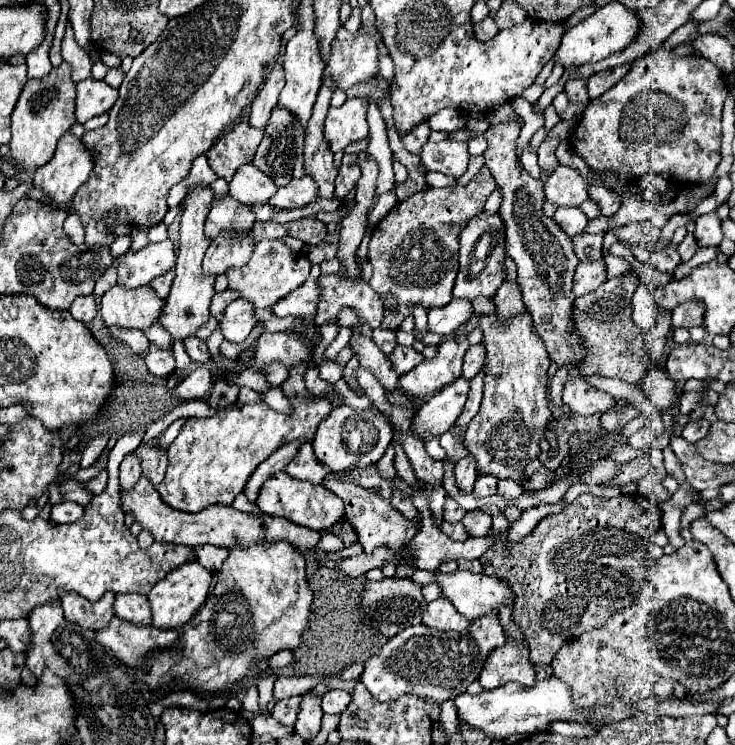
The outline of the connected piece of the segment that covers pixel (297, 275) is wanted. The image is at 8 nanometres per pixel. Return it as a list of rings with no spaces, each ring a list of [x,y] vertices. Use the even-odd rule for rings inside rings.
[[[263,239],[255,245],[255,251],[247,265],[229,269],[225,275],[229,279],[229,287],[239,291],[243,299],[253,303],[255,307],[271,307],[273,303],[283,299],[283,295],[299,287],[299,283],[305,283],[309,271],[311,271],[311,261],[305,257],[305,253],[291,251],[281,239],[273,241]]]

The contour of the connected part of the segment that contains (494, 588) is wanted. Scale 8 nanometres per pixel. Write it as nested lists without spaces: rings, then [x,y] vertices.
[[[459,569],[455,573],[437,573],[437,583],[443,589],[443,597],[471,623],[489,613],[499,613],[501,605],[515,603],[515,593],[507,581],[493,575]]]

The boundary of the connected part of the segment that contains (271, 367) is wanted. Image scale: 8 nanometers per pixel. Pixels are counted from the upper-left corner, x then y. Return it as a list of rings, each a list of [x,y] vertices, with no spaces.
[[[275,361],[267,365],[265,377],[272,386],[280,386],[287,379],[288,370],[280,362]]]

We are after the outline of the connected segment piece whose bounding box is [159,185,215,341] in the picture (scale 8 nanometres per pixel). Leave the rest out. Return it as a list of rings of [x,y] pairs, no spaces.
[[[195,185],[187,191],[183,199],[183,211],[181,211],[181,239],[179,239],[179,251],[177,251],[177,267],[175,267],[175,281],[173,287],[165,299],[165,305],[159,315],[159,323],[171,333],[171,339],[181,339],[185,341],[187,337],[197,335],[197,331],[207,323],[209,319],[209,303],[211,297],[215,295],[215,277],[205,277],[203,275],[203,255],[207,247],[211,245],[211,239],[205,235],[205,219],[209,213],[209,203],[213,201],[213,191],[209,187]]]

